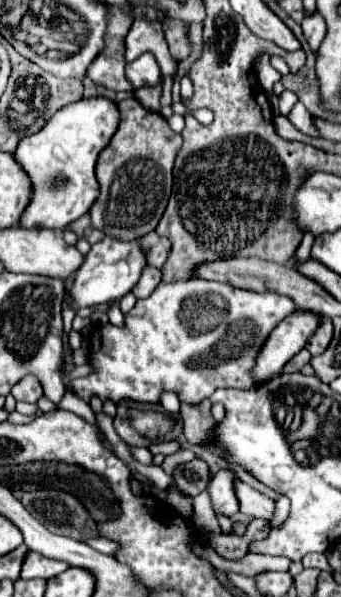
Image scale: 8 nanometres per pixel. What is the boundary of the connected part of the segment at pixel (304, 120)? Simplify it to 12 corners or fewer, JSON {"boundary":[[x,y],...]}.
{"boundary":[[296,102],[288,112],[290,120],[300,132],[318,136],[312,126],[310,112],[302,102]]}

